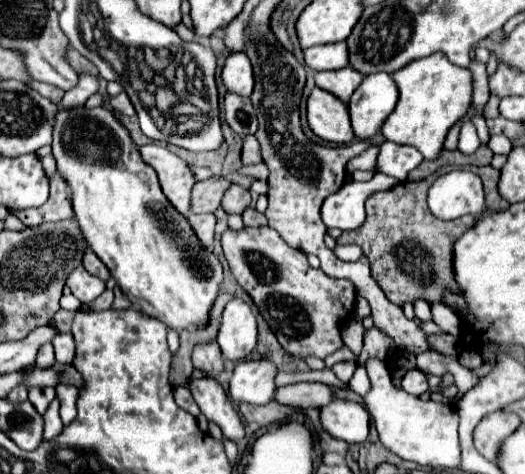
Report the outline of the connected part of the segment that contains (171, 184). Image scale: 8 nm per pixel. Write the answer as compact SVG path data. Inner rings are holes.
M156 143L140 147L140 155L148 165L152 165L156 169L160 187L162 187L164 195L168 197L168 201L172 203L172 207L178 213L188 215L190 213L190 195L192 195L192 187L196 181L194 181L190 167L186 165L186 161L182 161L178 155L170 153L166 147L160 147Z

